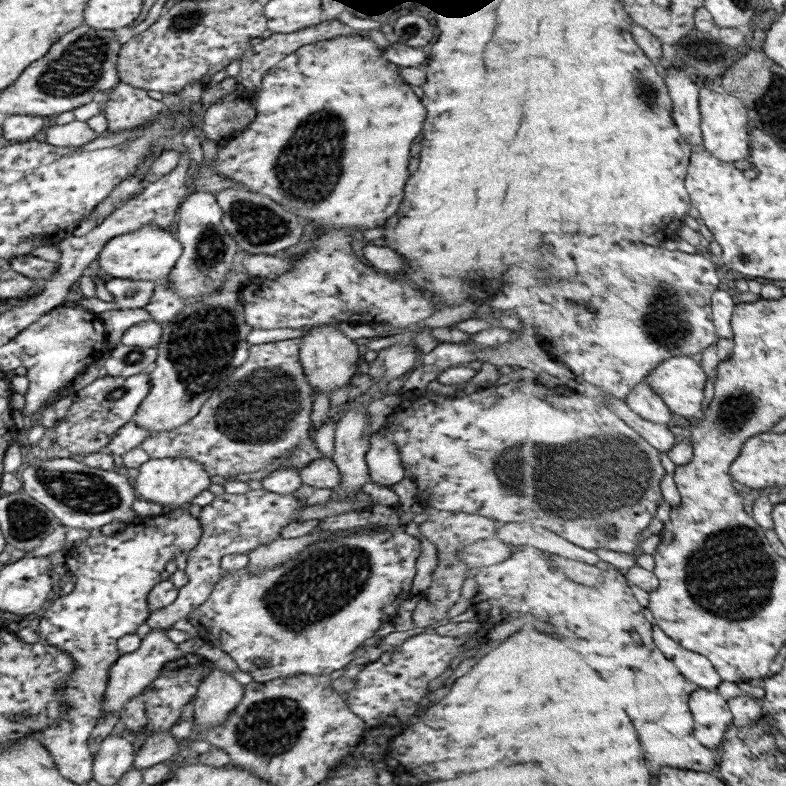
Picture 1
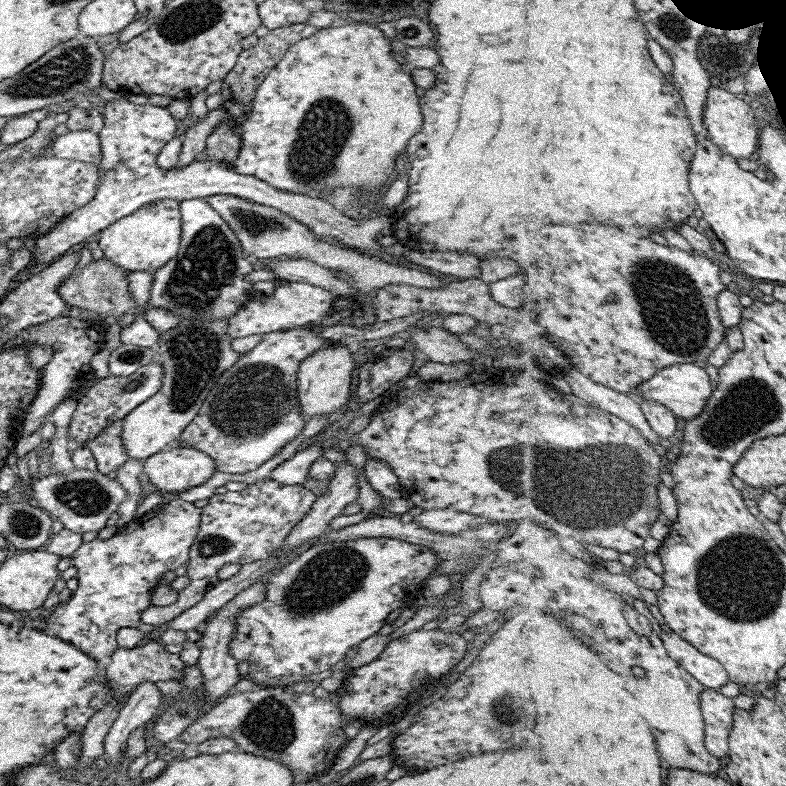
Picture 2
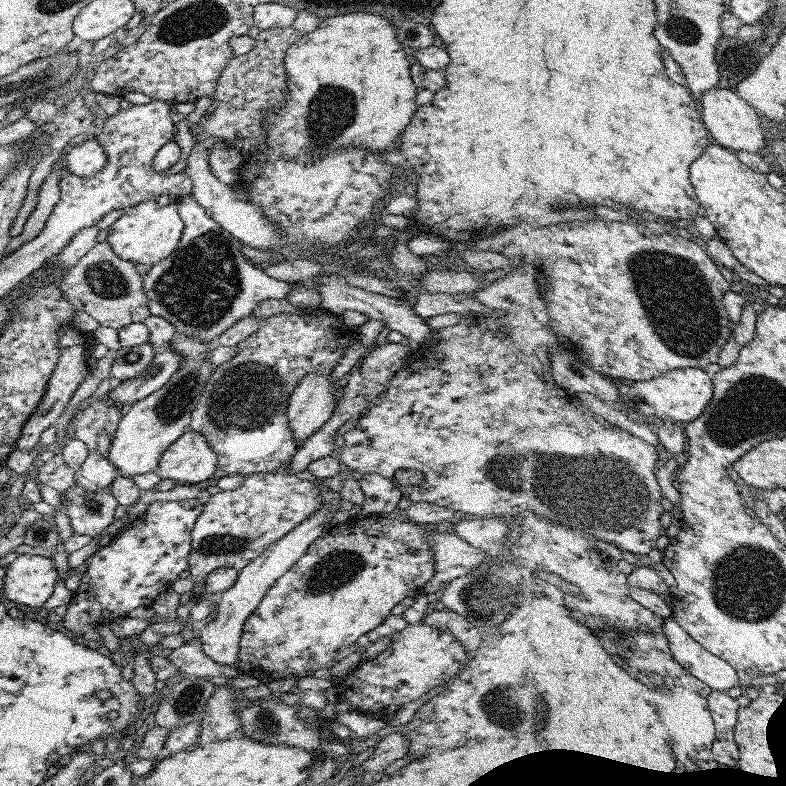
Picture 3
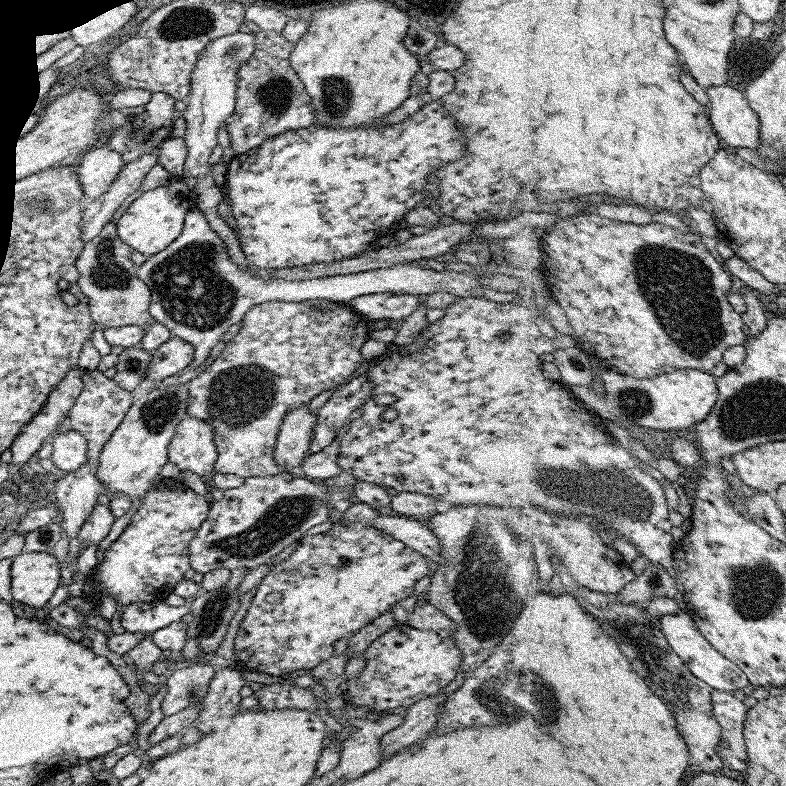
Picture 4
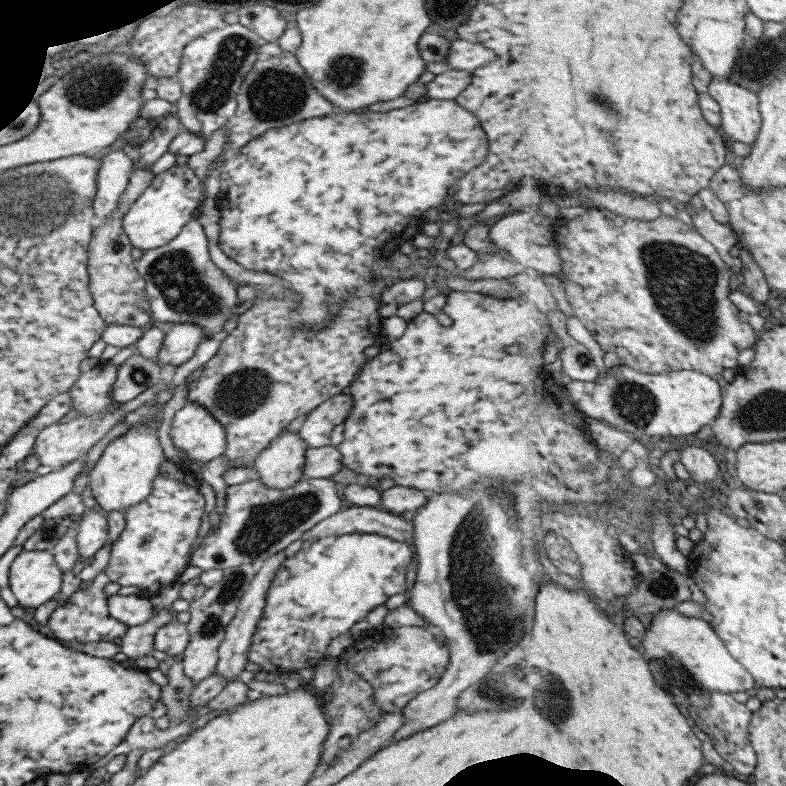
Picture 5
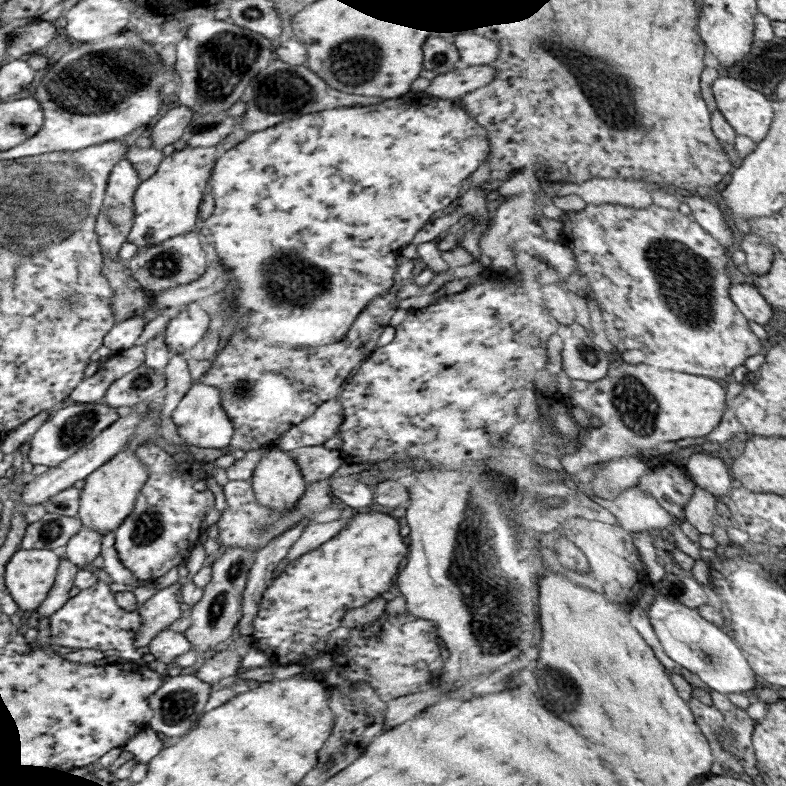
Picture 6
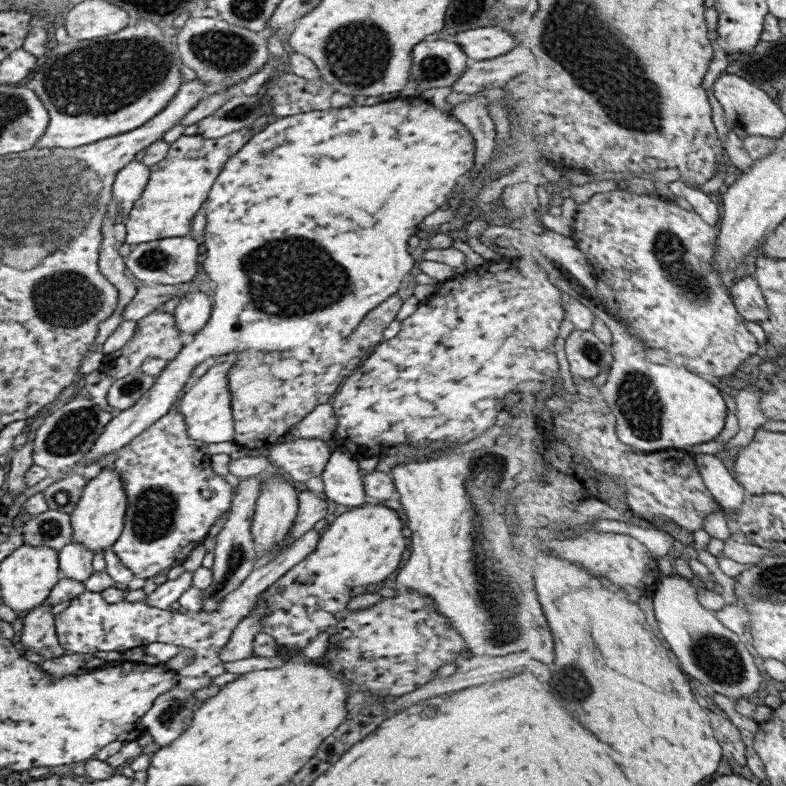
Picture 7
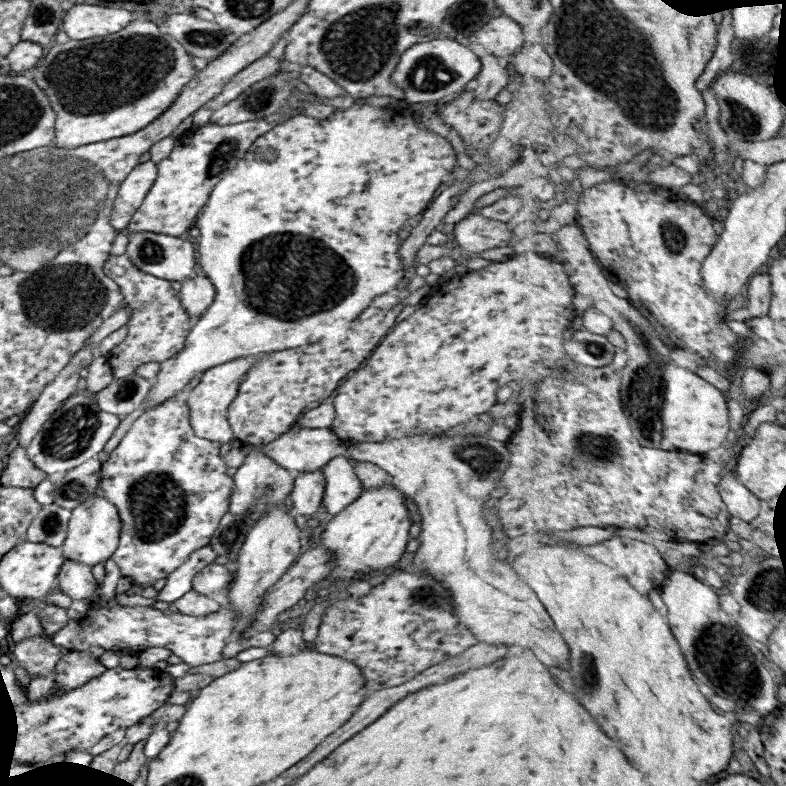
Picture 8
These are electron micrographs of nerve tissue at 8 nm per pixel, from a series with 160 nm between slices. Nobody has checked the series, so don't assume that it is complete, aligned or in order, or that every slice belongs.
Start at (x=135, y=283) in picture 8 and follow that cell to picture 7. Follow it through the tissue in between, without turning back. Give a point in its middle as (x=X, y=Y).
(x=156, y=336)

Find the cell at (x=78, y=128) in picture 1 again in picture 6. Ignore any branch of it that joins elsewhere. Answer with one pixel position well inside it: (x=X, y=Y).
(x=115, y=218)

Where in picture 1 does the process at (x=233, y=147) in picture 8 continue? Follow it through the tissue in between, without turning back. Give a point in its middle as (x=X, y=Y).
(x=148, y=254)

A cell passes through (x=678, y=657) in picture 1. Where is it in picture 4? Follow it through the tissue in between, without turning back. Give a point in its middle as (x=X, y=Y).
(x=682, y=631)

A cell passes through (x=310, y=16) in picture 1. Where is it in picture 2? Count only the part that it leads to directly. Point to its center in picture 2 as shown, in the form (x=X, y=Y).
(x=275, y=13)

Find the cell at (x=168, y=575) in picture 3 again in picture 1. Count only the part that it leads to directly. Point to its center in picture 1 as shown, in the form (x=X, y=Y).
(x=112, y=575)

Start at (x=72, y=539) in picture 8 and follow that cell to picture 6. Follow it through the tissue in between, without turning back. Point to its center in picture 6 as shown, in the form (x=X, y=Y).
(x=109, y=494)

